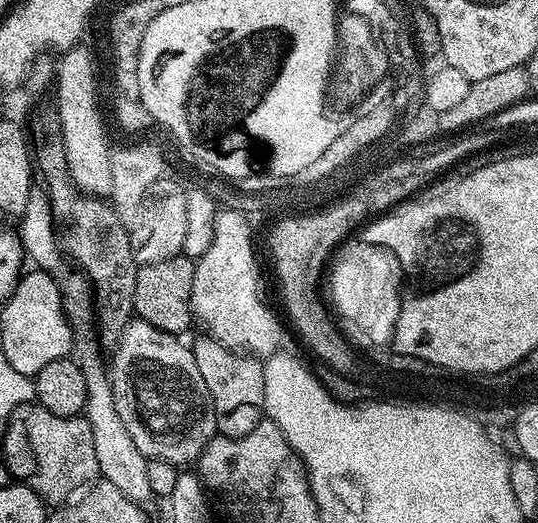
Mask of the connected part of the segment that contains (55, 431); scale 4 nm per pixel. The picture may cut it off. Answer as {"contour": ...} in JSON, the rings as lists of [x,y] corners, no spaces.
{"contour":[[[40,405],[30,406],[25,413],[25,435],[29,438],[29,447],[33,450],[34,461],[37,462],[37,472],[31,480],[33,492],[44,499],[46,504],[60,505],[82,485],[98,478],[91,425],[81,415],[55,417],[55,413]]]}

